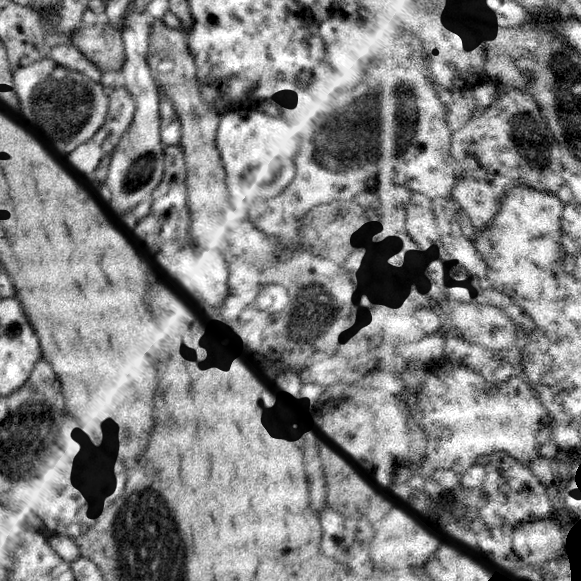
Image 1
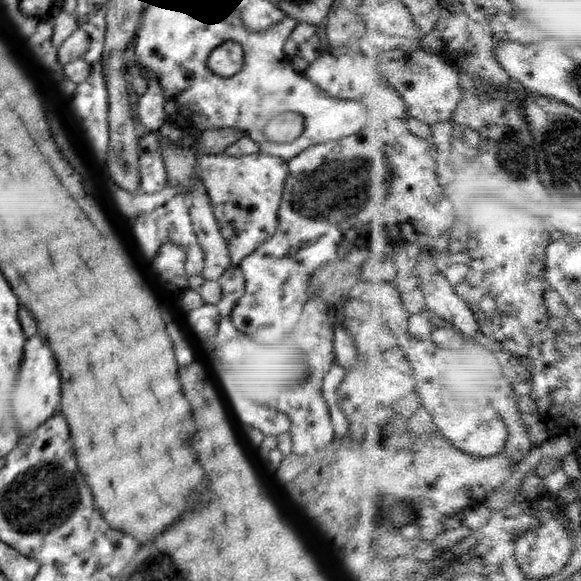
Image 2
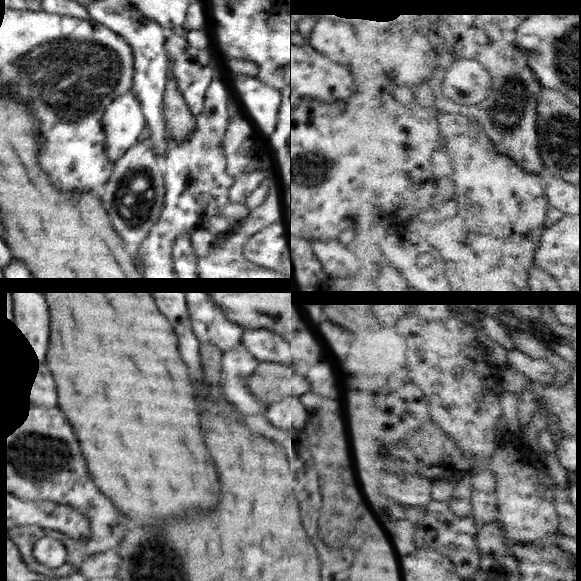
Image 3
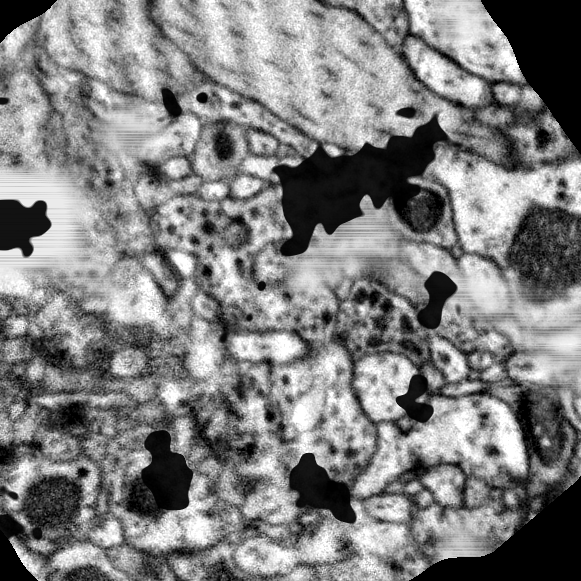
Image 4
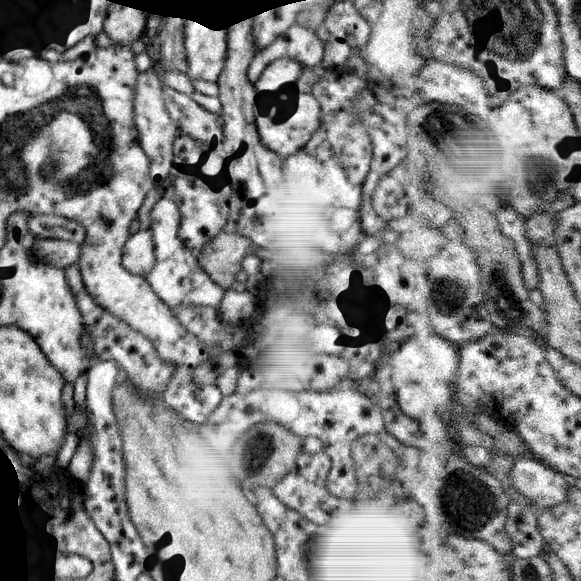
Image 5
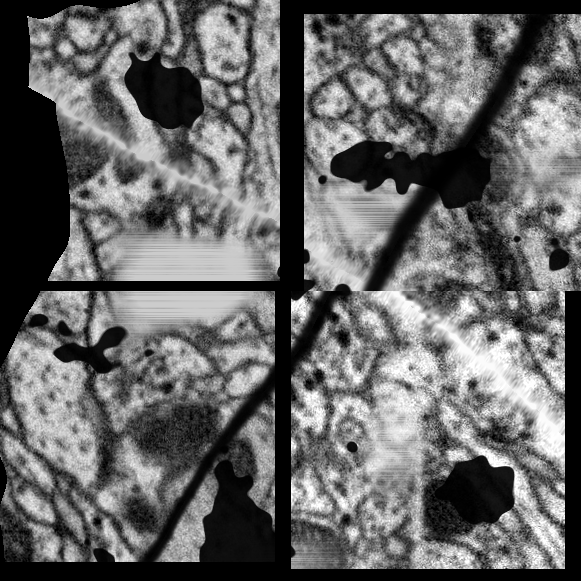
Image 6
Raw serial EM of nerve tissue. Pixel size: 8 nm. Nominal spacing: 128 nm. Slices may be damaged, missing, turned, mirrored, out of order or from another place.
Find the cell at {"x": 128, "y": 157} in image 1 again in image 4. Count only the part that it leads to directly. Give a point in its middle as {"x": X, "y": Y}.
{"x": 418, "y": 210}

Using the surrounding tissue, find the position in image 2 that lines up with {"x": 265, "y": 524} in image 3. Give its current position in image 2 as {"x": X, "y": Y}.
{"x": 287, "y": 555}

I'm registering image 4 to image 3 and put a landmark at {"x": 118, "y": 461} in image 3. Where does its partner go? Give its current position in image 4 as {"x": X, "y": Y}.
{"x": 282, "y": 9}

